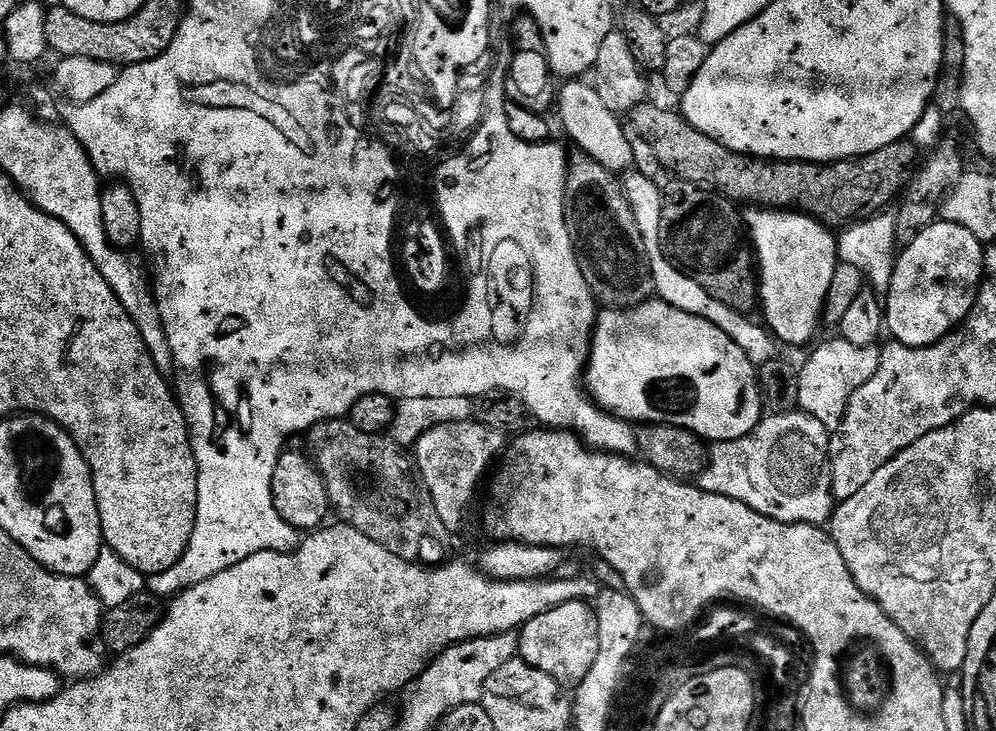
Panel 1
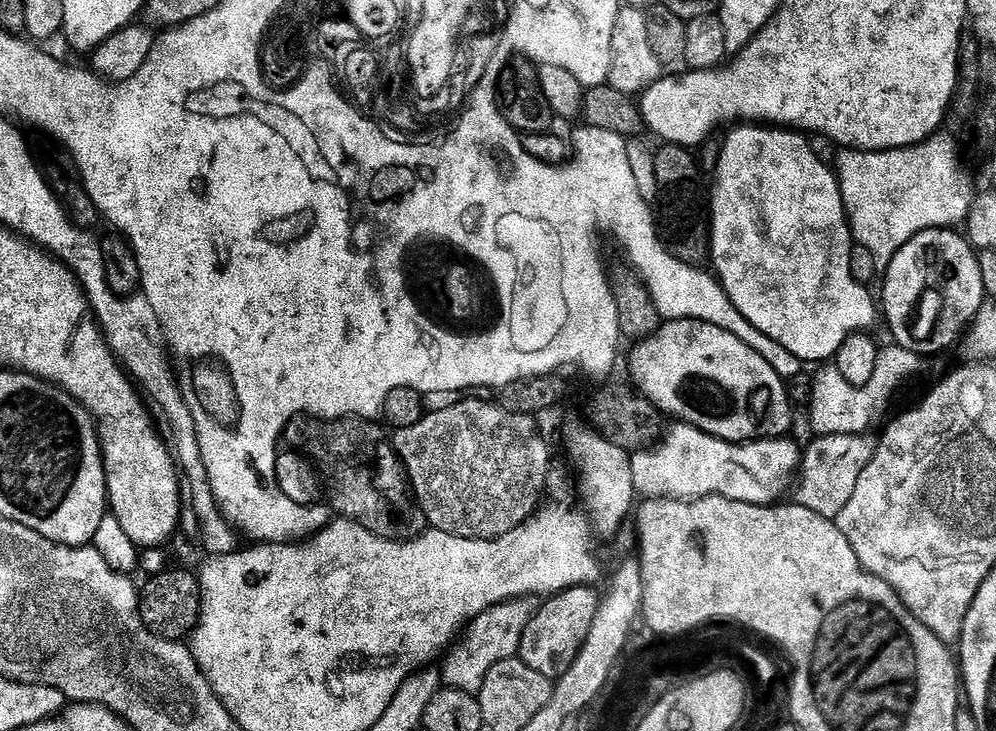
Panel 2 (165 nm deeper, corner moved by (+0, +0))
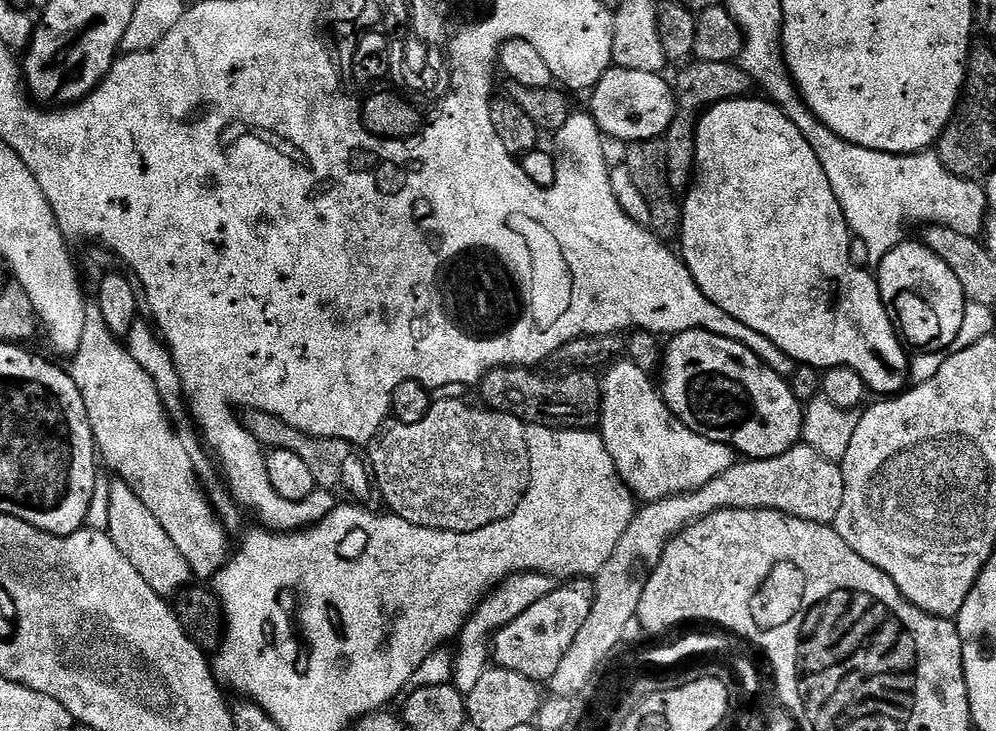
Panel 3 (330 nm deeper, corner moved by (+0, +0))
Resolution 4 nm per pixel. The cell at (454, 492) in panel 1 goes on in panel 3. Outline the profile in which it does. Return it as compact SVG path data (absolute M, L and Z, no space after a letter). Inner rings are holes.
M464 400L438 401L433 403L430 414L426 414L426 418L422 418L422 422L414 422L413 424L398 422L395 418L389 419L366 446L366 460L370 465L370 475L378 492L380 488L381 498L388 503L387 511L391 515L423 528L446 530L447 532L473 532L474 530L482 530L482 526L490 526L494 522L514 514L514 510L522 502L530 482L530 450L526 446L528 428L523 420L519 420L517 416L511 416L509 412L494 412L484 406L471 408L468 404L470 403Z

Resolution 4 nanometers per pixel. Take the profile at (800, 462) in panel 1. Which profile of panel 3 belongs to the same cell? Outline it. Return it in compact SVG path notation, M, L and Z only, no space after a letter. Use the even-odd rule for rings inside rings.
M621 358L603 373L600 385L598 431L606 442L606 450L610 450L610 458L614 458L622 482L640 502L698 490L706 482L714 482L718 474L726 474L738 460L729 444L714 442L683 424L668 409L661 389L657 385L655 388L652 380L649 373L638 370L631 360Z

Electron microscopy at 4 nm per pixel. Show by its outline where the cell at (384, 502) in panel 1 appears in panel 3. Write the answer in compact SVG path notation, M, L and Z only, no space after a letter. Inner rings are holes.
M257 408L247 409L243 413L242 423L245 430L265 449L281 448L298 454L302 458L302 462L306 462L310 474L314 474L317 489L323 490L325 488L326 491L333 492L336 496L344 496L340 498L347 498L352 502L364 502L368 496L368 491L373 491L374 481L365 457L361 453L359 456L356 453L359 451L353 445L347 444L345 440L305 436L302 430L282 422L282 418L278 418L269 412L259 412Z

